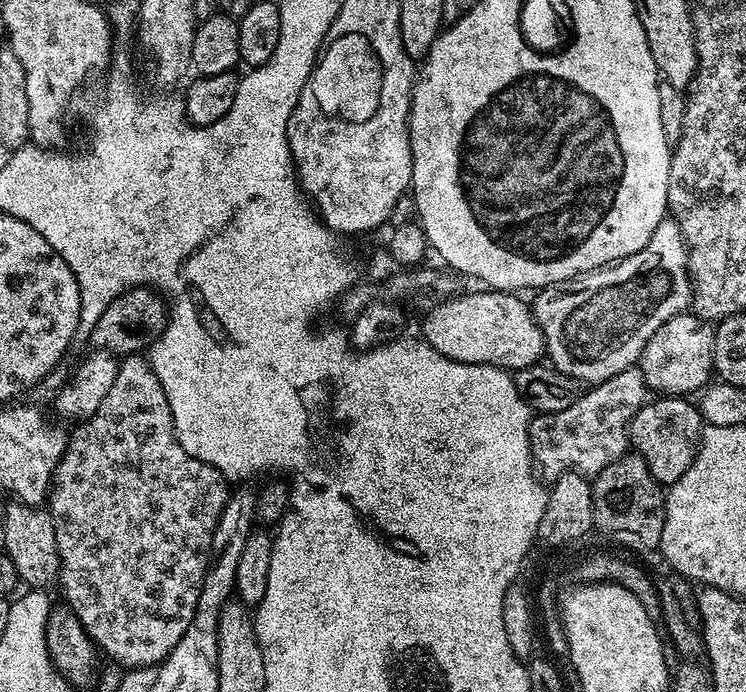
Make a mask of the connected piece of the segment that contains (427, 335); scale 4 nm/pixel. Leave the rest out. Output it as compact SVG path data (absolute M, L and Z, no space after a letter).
M480 290L484 292L468 292L465 296L453 295L451 298L439 301L431 309L432 312L424 320L423 339L431 348L438 350L451 360L467 364L489 364L495 368L515 370L531 364L541 363L545 355L544 335L532 316L531 307L519 300L519 295L499 290Z

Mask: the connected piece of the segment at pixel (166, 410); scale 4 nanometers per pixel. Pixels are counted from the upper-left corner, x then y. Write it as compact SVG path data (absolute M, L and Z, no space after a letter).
M133 354L123 357L119 365L114 386L110 386L110 394L106 394L102 406L98 406L96 413L81 423L84 425L76 433L73 431L69 435L68 445L52 478L46 508L52 513L54 522L60 559L58 584L64 587L64 596L68 599L67 607L80 619L82 626L88 631L88 637L101 653L106 652L112 659L124 664L125 669L151 668L163 664L165 658L174 650L174 646L178 646L178 638L186 634L190 618L194 618L194 610L198 606L198 594L202 590L202 582L208 569L208 560L212 557L214 526L218 526L218 518L228 501L230 487L228 488L229 481L223 472L182 450L176 437L170 402L166 398L163 386L160 385L160 380L154 374L151 363L143 355Z

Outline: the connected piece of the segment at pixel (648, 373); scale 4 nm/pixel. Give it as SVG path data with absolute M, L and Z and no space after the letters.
M687 311L670 318L670 322L662 322L662 326L658 326L654 334L650 334L650 342L646 342L642 350L638 367L653 393L684 398L692 394L688 392L699 393L713 379L713 358L713 325Z

